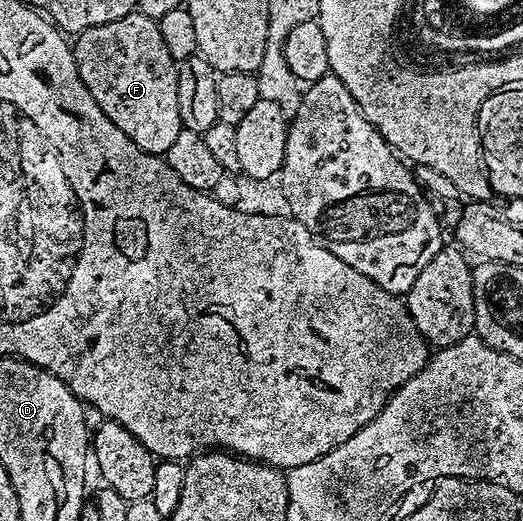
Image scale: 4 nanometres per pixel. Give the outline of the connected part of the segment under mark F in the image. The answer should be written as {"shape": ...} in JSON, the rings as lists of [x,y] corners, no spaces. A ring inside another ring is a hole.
{"shape":[[[130,17],[82,31],[75,39],[75,58],[79,77],[102,114],[140,151],[164,156],[183,125],[179,117],[178,64],[167,53],[156,22]]]}

